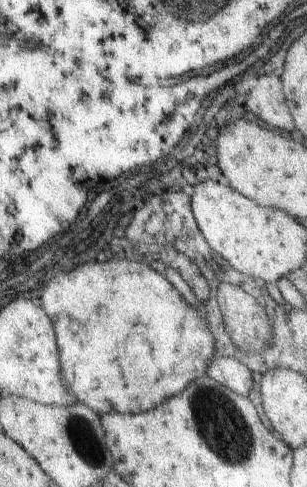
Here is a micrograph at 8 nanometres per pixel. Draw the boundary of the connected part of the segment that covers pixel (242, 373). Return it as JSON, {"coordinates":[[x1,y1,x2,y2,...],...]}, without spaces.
{"coordinates":[[213,355,204,374,234,393,247,396,251,388,251,371,233,357]]}

